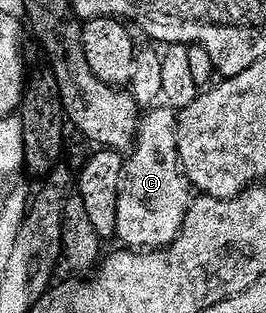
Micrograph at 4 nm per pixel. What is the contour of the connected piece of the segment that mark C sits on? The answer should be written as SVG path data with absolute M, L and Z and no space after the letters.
M158 103L141 114L138 119L138 128L134 131L134 139L132 148L129 150L128 156L122 162L122 182L118 185L118 198L116 199L116 207L114 208L113 232L118 232L118 237L123 246L126 247L164 247L173 241L175 235L180 231L180 227L184 223L184 215L188 211L192 200L192 186L186 170L182 167L182 160L178 157L178 118L175 110L169 104Z

